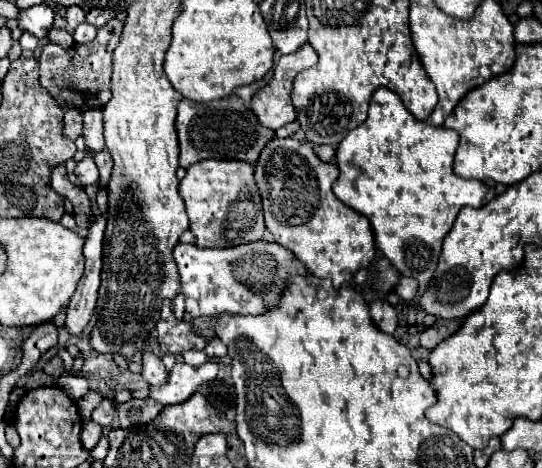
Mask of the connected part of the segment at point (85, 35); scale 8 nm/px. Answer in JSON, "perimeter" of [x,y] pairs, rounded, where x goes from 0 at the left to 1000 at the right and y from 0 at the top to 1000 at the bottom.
{"perimeter":[[[155,47],[155,51],[148,51],[148,56],[140,60],[140,68],[137,68],[137,85],[140,85],[140,94],[162,94],[162,90],[173,85],[177,68],[181,68],[177,56],[166,56],[166,51]]]}

